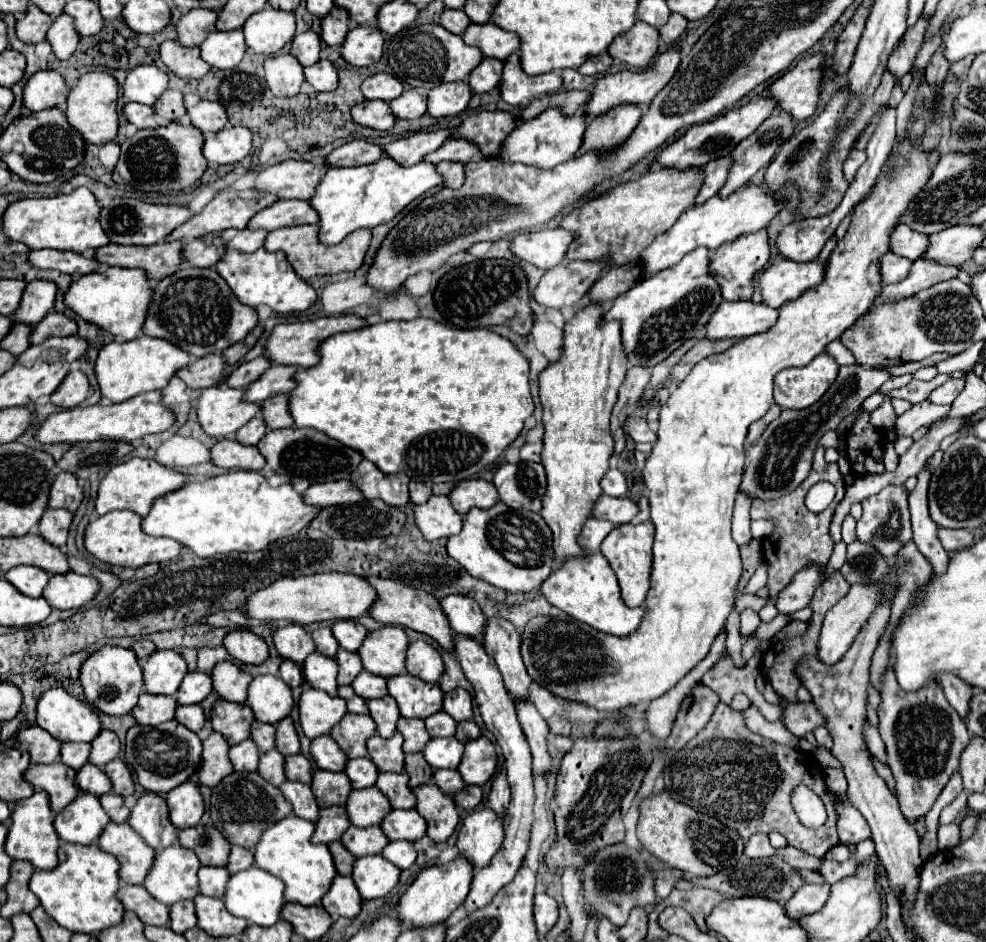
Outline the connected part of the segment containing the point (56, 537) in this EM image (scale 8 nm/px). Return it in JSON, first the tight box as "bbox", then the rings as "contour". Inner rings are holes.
{"bbox":[38,510,72,546],"contour":[[[46,510],[38,522],[38,534],[54,544],[54,546],[64,546],[68,538],[68,528],[72,522],[72,514],[66,510]]]}

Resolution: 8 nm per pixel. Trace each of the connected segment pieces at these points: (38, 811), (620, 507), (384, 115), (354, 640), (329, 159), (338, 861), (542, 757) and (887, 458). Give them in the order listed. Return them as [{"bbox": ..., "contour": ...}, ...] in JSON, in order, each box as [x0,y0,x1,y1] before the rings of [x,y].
[{"bbox":[6,792,60,870],"contour":[[[34,792],[34,796],[26,800],[18,800],[12,812],[12,824],[6,838],[6,852],[14,860],[28,860],[38,870],[52,870],[58,862],[58,846],[60,838],[54,830],[54,812],[50,810],[48,794]]]},{"bbox":[592,494,638,526],"contour":[[[602,494],[592,506],[594,518],[614,522],[614,526],[632,522],[636,514],[638,514],[638,506],[630,498],[612,498],[612,496]]]},{"bbox":[352,100,396,130],"contour":[[[364,100],[362,104],[352,108],[352,116],[356,124],[374,130],[392,130],[396,122],[396,116],[392,114],[388,102],[380,100]]]},{"bbox":[332,620,368,652],"contour":[[[356,620],[336,622],[336,624],[332,626],[332,632],[334,632],[338,644],[340,644],[342,648],[346,648],[346,650],[352,650],[352,652],[356,652],[356,650],[360,648],[360,644],[362,644],[362,642],[366,640],[366,636],[368,636],[368,630],[366,630],[360,622],[356,622]]]},{"bbox":[326,140,384,166],"contour":[[[352,140],[332,150],[326,156],[326,164],[328,166],[362,166],[362,164],[378,162],[382,156],[384,152],[380,146],[370,144],[366,140]]]},{"bbox":[328,842,356,876],"contour":[[[332,842],[332,844],[328,844],[328,848],[330,848],[332,856],[334,856],[334,864],[336,864],[338,874],[350,876],[350,874],[352,874],[352,866],[354,866],[356,856],[352,856],[352,854],[344,848],[342,842]]]},{"bbox":[514,700,552,772],"contour":[[[514,700],[514,704],[516,704],[516,712],[518,712],[518,722],[520,722],[524,736],[528,740],[528,746],[532,750],[534,770],[548,772],[552,766],[552,758],[550,758],[548,746],[546,746],[548,724],[538,714],[538,710],[534,708],[534,704],[530,700]]]},{"bbox":[884,442,898,472],"contour":[[[888,442],[888,444],[884,446],[884,466],[886,466],[888,472],[894,472],[896,466],[898,466],[898,454],[896,454],[894,448],[892,448],[892,442]]]}]

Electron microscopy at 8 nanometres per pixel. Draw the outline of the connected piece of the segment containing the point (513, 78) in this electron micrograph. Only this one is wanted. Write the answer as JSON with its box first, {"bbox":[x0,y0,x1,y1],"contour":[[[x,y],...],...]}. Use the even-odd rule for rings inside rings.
{"bbox":[500,52,562,106],"contour":[[[514,52],[504,62],[500,94],[502,94],[502,100],[508,102],[510,106],[528,104],[534,98],[556,92],[560,86],[562,86],[562,76],[556,72],[548,72],[548,74],[540,74],[540,76],[524,74],[518,52]]]}

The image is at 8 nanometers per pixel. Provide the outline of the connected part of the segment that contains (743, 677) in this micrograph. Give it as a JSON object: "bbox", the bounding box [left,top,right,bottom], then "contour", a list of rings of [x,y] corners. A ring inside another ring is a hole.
{"bbox":[702,652,783,721],"contour":[[[756,652],[744,670],[736,670],[732,658],[722,658],[714,664],[712,670],[708,670],[702,678],[702,684],[712,688],[722,702],[730,704],[732,696],[741,692],[748,696],[751,704],[756,706],[768,721],[780,720],[783,708],[766,702],[762,694],[756,688],[756,679],[762,668],[762,654]]]}

